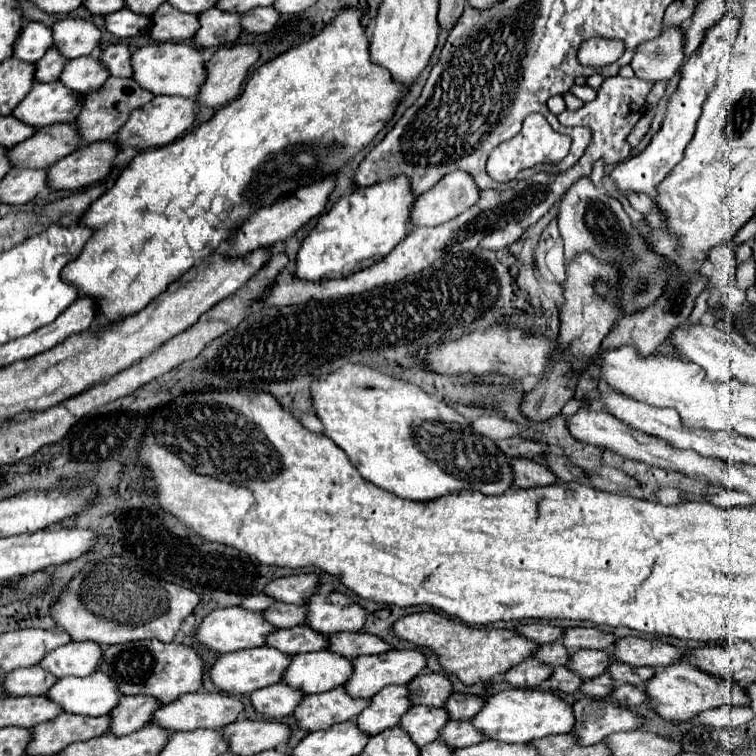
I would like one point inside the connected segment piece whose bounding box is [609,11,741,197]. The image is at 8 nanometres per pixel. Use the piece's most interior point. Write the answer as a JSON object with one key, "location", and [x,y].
{"location":[641,173]}

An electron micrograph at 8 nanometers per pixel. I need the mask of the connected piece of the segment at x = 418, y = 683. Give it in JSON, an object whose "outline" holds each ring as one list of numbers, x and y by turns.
{"outline":[[421,673,407,687,411,687,413,705,427,705,427,707,443,707,449,695,453,693,451,681,441,673]]}

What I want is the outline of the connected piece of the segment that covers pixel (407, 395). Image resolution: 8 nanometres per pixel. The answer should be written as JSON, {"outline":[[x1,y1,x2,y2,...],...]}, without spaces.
{"outline":[[343,365,323,381,311,387,313,407,325,425,327,437,333,439,373,485,415,503,427,503,463,489,481,491,483,495,501,495,513,485,511,457,501,453,499,447,473,431,471,423,455,409,447,407,441,399,427,395,421,387,383,375,365,365]]}

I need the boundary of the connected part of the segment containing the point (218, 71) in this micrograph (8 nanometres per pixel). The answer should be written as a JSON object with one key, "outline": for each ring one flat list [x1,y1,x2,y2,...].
{"outline":[[253,45,223,47,207,61,207,81,197,101,205,107,225,105,239,97,247,71,257,63,259,51]]}

